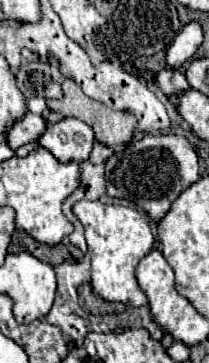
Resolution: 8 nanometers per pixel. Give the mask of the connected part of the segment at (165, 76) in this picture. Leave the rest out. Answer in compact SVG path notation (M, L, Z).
M165 68L165 70L157 72L155 82L163 90L163 94L167 94L167 96L173 94L173 92L179 92L179 90L187 90L189 88L185 76L179 70L173 70L173 68Z

